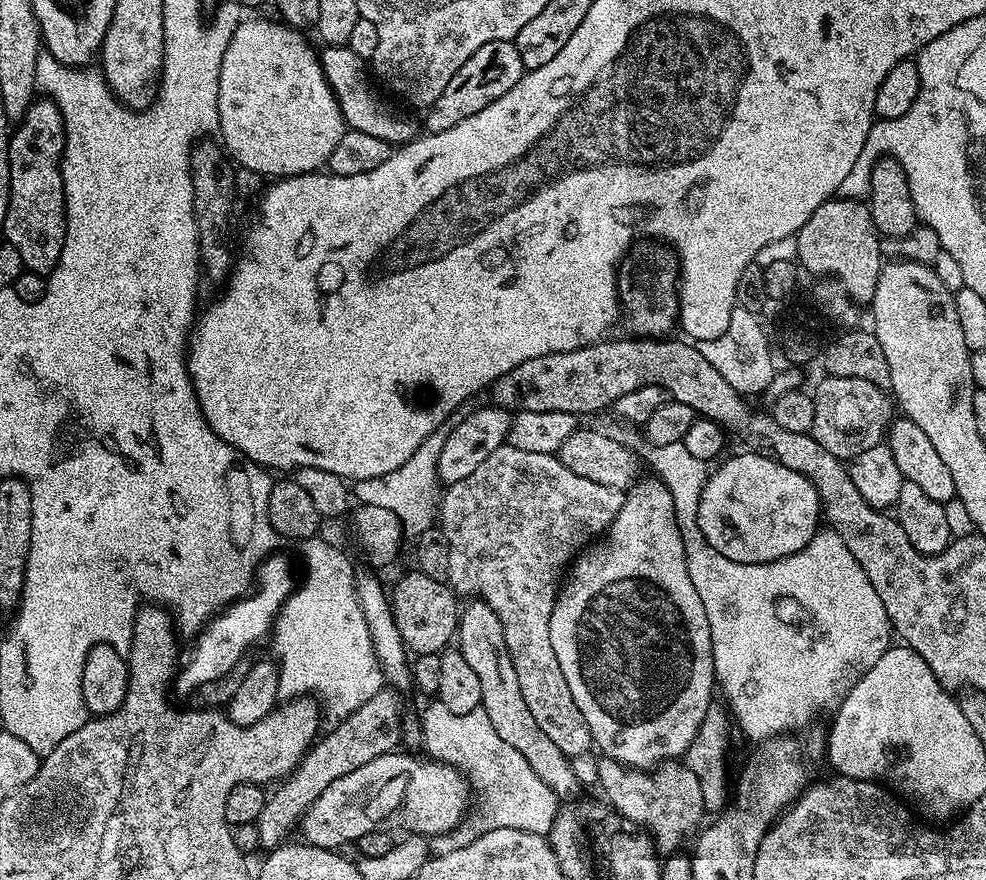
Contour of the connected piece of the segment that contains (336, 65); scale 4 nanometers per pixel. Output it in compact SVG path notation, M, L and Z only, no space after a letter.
M328 46L323 51L319 53L320 65L324 68L324 76L332 87L332 93L336 96L345 125L349 129L362 130L362 134L382 138L382 142L393 146L403 146L417 135L418 129L402 113L392 112L391 106L372 89L373 81L364 58L347 46Z

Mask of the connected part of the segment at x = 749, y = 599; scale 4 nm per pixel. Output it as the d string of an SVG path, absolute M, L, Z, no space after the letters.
M689 526L683 529L684 549L686 550L686 570L690 570L690 582L694 582L694 590L698 590L698 598L702 598L702 606L706 606L706 618L710 622L710 638L712 639L712 661L716 671L716 682L719 691L724 691L732 712L736 715L736 724L755 742L770 740L781 734L792 734L795 728L804 728L819 712L831 709L843 697L844 693L859 680L878 658L890 647L893 639L892 623L888 621L886 606L882 606L882 598L878 598L878 590L870 586L870 578L866 578L866 570L854 562L854 554L846 550L846 542L838 538L833 528L825 527L810 538L810 542L802 550L798 550L789 556L783 556L781 560L766 562L765 564L739 564L714 550L706 542L706 538L695 527Z

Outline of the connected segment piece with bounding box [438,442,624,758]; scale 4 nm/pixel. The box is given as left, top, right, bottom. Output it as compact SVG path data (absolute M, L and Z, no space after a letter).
M507 442L498 450L494 450L494 454L490 454L490 458L486 458L486 462L481 462L468 477L462 478L462 482L447 485L440 498L438 526L446 534L446 542L450 542L450 574L446 583L453 592L461 597L484 600L490 606L490 610L494 610L494 614L498 614L498 622L502 624L502 634L506 638L506 650L514 662L514 674L518 674L518 686L522 689L522 698L526 698L526 706L530 710L530 714L534 714L534 722L538 722L538 726L542 726L546 738L550 738L550 742L554 742L554 746L558 746L558 750L562 750L562 754L569 758L586 755L588 751L593 751L594 745L590 726L586 726L586 718L582 718L582 710L578 710L578 705L574 703L574 697L570 695L570 686L566 686L566 678L562 674L562 666L558 666L558 658L554 658L554 646L550 642L550 614L554 610L556 593L566 569L581 550L587 548L589 544L608 531L608 527L612 525L623 501L624 492L621 489L601 486L599 482L590 482L590 478L581 478L580 475L574 474L574 470L566 470L566 466L562 466L559 455L530 453L515 449Z

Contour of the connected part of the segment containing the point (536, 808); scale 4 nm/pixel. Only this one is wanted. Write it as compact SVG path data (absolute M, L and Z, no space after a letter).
M432 702L418 725L422 747L428 751L425 753L464 773L471 787L480 791L480 832L509 828L544 836L552 828L558 811L558 797L538 774L534 774L530 762L526 762L510 742L498 738L483 708L470 710L470 714L450 714L446 706Z

